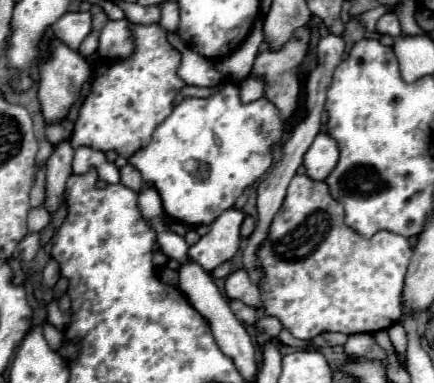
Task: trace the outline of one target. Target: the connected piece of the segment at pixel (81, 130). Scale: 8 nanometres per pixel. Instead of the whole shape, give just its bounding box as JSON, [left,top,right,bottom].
[71,23,185,157]

